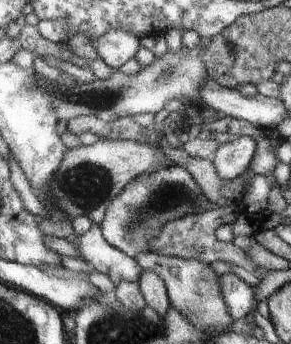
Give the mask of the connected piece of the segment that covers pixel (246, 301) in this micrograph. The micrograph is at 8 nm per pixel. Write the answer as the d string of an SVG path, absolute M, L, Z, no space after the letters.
M236 274L220 275L220 289L224 293L224 303L228 305L228 311L234 320L246 318L259 303L254 293L256 287L247 284Z

